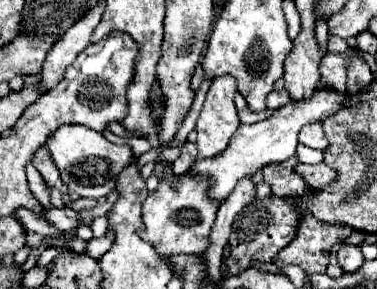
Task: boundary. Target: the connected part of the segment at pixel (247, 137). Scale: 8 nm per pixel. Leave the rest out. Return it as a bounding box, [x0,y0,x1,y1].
[191,86,353,202]

